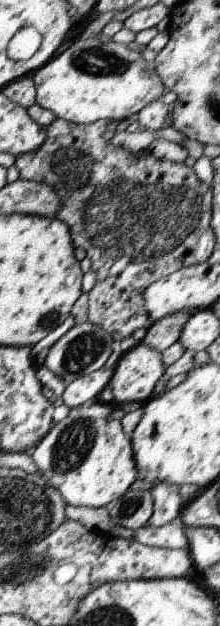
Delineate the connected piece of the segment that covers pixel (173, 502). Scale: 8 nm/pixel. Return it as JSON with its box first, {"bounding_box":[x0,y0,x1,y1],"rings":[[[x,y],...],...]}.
{"bounding_box":[144,483,183,527],"rings":[[[157,483],[151,490],[152,513],[144,526],[160,527],[171,521],[177,520],[180,505],[183,504],[176,493],[178,486]]]}

